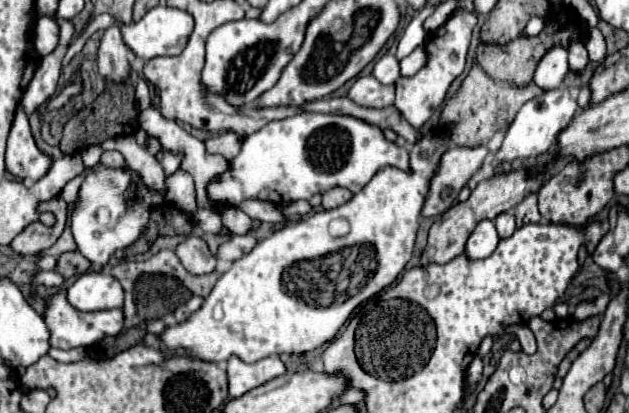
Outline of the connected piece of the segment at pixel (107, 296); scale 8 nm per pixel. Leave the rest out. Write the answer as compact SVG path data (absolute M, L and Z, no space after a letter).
M88 272L68 286L68 302L80 312L112 310L124 306L124 290L108 272Z

